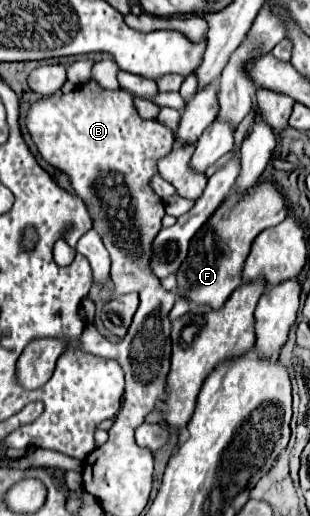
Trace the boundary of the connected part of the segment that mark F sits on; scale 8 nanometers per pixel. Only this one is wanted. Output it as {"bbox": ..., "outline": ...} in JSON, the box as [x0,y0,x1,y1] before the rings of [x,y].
{"bbox":[176,181,288,309],"outline":[[[270,181],[258,183],[248,195],[234,191],[210,217],[210,221],[196,233],[190,243],[188,257],[176,271],[176,295],[196,305],[208,305],[220,309],[236,287],[240,287],[240,273],[250,253],[252,241],[268,227],[282,223],[288,215],[286,201],[278,187]]]}

